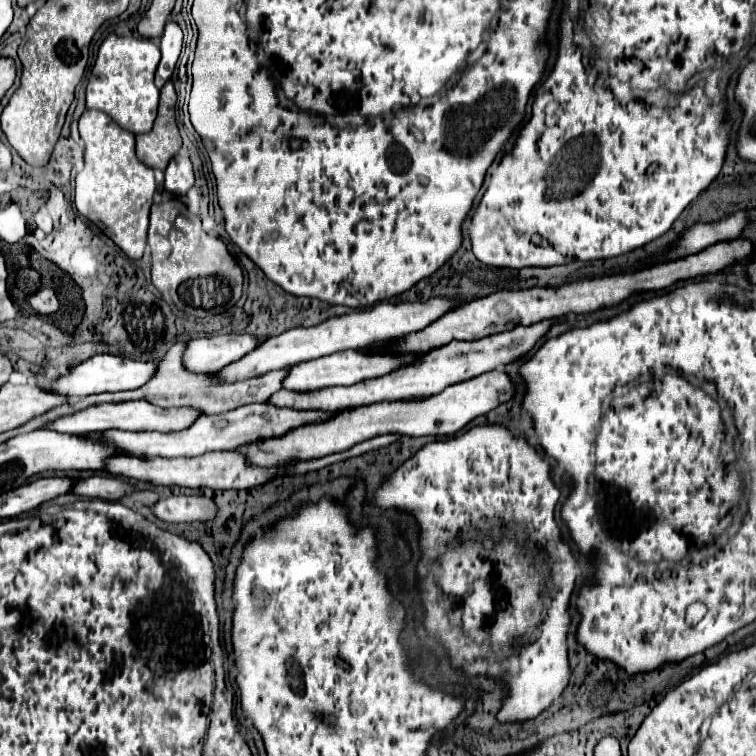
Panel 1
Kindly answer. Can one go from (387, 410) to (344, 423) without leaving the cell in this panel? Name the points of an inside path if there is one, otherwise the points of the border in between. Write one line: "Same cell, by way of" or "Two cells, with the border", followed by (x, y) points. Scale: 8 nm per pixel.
Same cell, by way of (366, 416)

